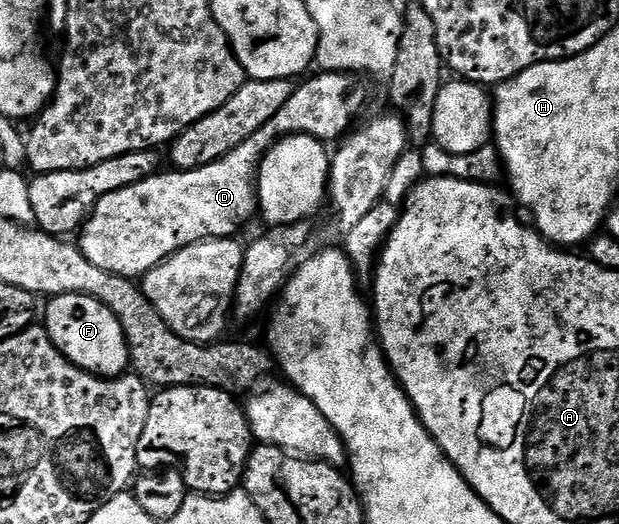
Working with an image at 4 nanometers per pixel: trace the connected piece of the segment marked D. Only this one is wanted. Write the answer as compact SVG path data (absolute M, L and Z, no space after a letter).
M344 71L317 74L311 74L303 87L295 86L280 113L224 157L191 171L163 170L136 185L105 195L90 212L77 236L76 242L84 257L108 273L137 280L188 245L205 239L237 236L237 231L256 215L256 165L275 142L288 135L311 135L323 141L345 136L350 122L366 103L365 78Z

